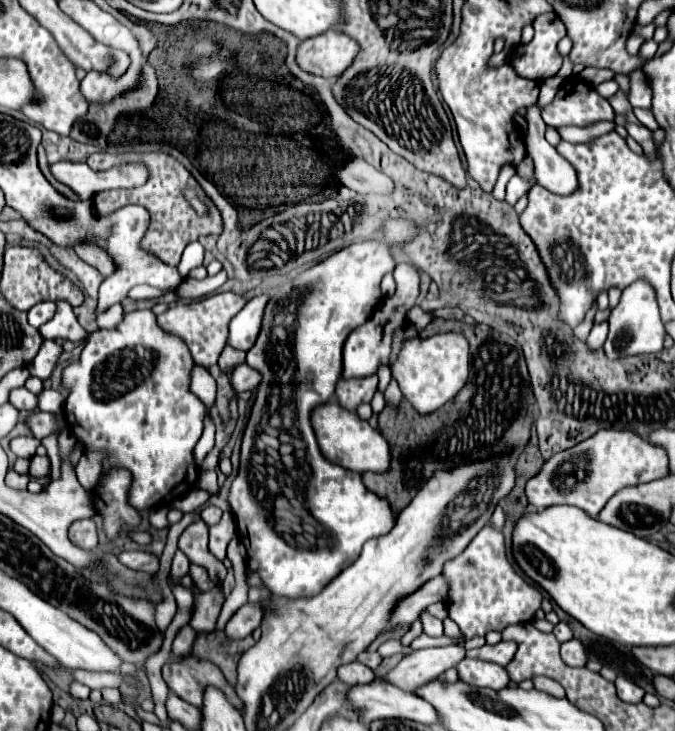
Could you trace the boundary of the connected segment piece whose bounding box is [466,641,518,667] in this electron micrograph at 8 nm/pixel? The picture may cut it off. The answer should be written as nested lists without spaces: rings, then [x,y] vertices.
[[[500,641],[496,645],[484,645],[480,649],[470,649],[466,651],[466,657],[474,657],[474,659],[482,659],[482,661],[492,661],[498,665],[508,665],[516,653],[516,643],[514,641]]]

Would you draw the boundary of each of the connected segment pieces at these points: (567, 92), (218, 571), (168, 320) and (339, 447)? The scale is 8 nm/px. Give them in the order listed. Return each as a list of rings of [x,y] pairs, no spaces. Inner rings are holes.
[[[566,81],[554,101],[542,109],[542,119],[548,127],[562,125],[588,125],[594,121],[612,121],[614,111],[610,103],[584,81]]]
[[[198,519],[196,523],[192,523],[184,529],[184,533],[180,535],[180,541],[178,541],[178,549],[184,551],[184,555],[190,559],[190,563],[206,567],[210,573],[210,579],[214,583],[220,585],[224,581],[226,567],[222,563],[218,563],[214,559],[214,555],[208,551],[208,525],[202,519]]]
[[[214,293],[214,295],[208,295],[208,297],[202,297],[198,301],[192,301],[192,303],[178,303],[174,305],[172,309],[168,309],[166,313],[158,315],[158,325],[170,333],[170,335],[176,335],[180,337],[188,349],[190,349],[190,355],[194,359],[196,365],[202,365],[202,367],[210,367],[210,365],[216,365],[222,349],[226,347],[226,337],[228,337],[228,323],[230,319],[246,305],[246,299],[242,295],[236,295],[236,293]]]
[[[338,403],[320,405],[312,413],[312,427],[318,439],[318,445],[326,459],[332,463],[342,465],[344,469],[350,469],[354,473],[386,473],[390,469],[390,445],[378,433],[378,429],[370,427],[368,421],[362,421],[354,411],[342,409]]]

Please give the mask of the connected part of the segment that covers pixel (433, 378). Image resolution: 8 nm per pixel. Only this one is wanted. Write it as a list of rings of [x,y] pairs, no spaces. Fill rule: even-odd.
[[[438,333],[424,339],[416,335],[404,339],[402,349],[390,369],[406,401],[418,413],[432,413],[434,409],[440,409],[446,401],[454,399],[462,385],[466,385],[470,371],[468,341],[460,333]]]

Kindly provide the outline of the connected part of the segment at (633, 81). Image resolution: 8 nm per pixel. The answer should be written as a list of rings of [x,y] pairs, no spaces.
[[[628,73],[630,79],[630,89],[628,89],[628,101],[632,107],[644,107],[650,109],[652,93],[646,83],[642,83],[642,73]]]

